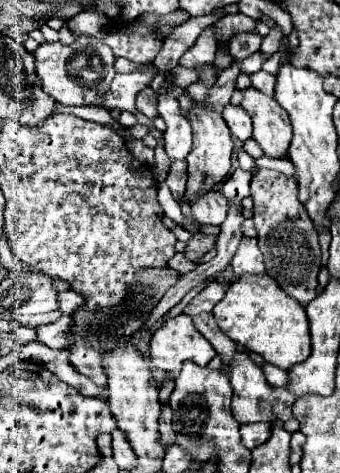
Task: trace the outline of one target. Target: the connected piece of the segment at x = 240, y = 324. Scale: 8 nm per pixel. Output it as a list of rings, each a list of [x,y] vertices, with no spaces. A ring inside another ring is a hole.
[[[266,273],[238,277],[214,307],[214,317],[218,327],[234,343],[262,355],[266,363],[280,369],[290,369],[290,365],[302,363],[310,355],[310,323],[304,307],[294,297],[282,293],[282,287]]]

